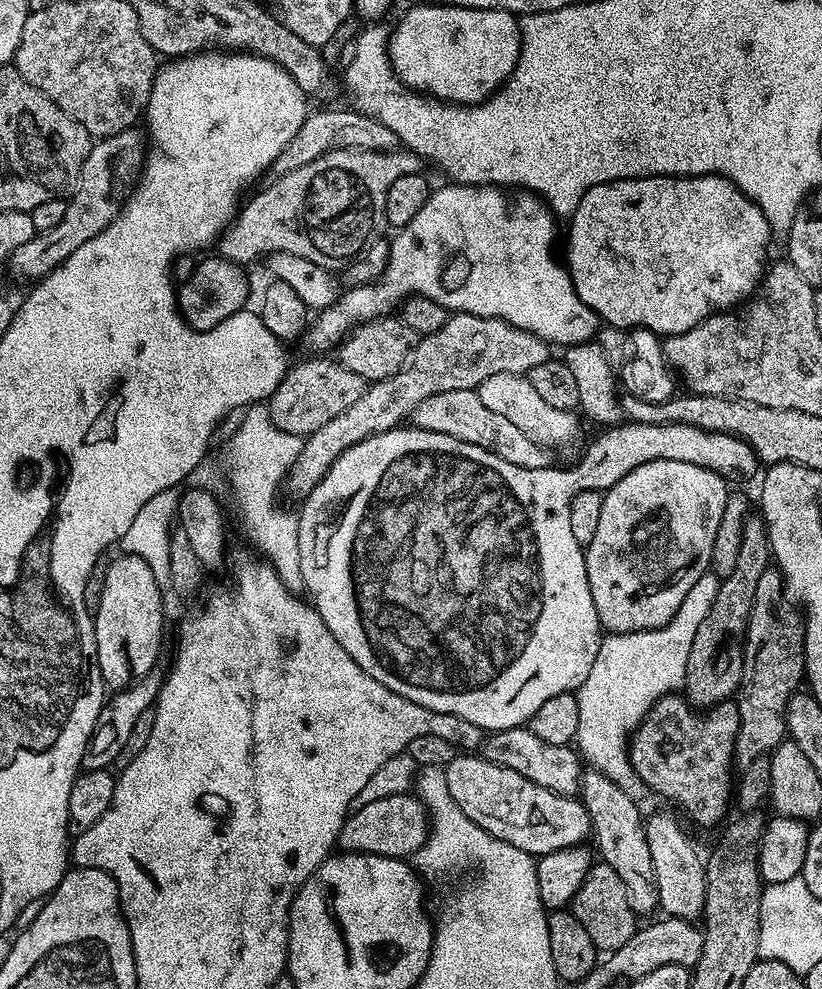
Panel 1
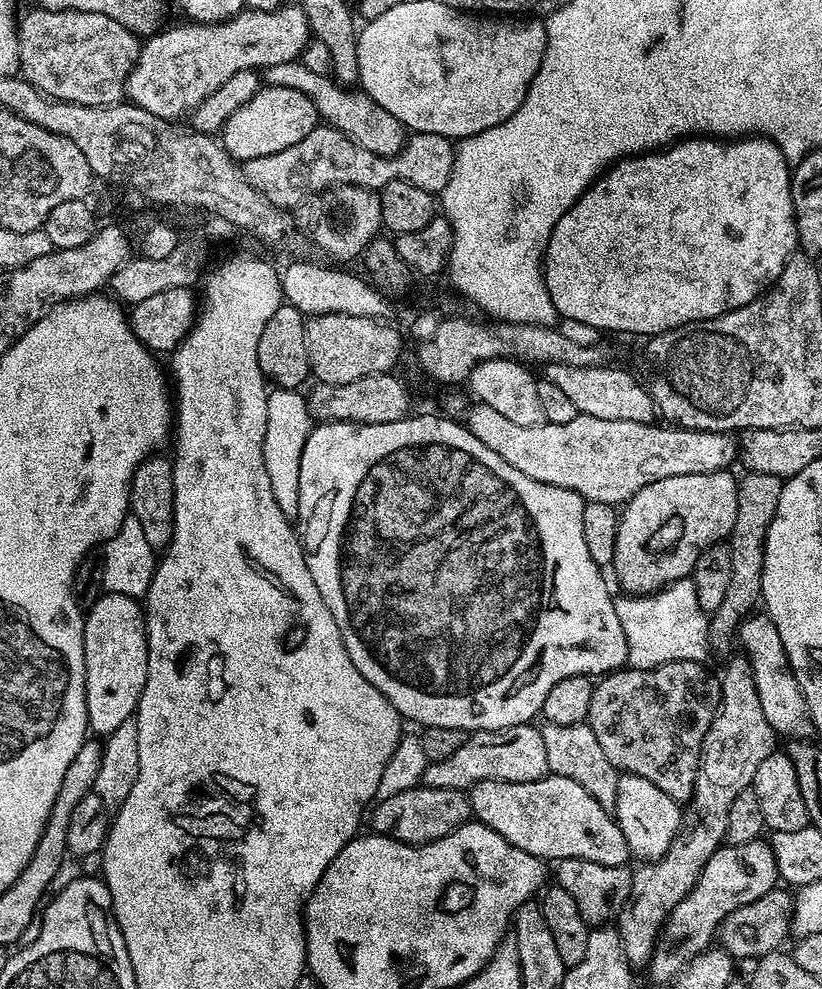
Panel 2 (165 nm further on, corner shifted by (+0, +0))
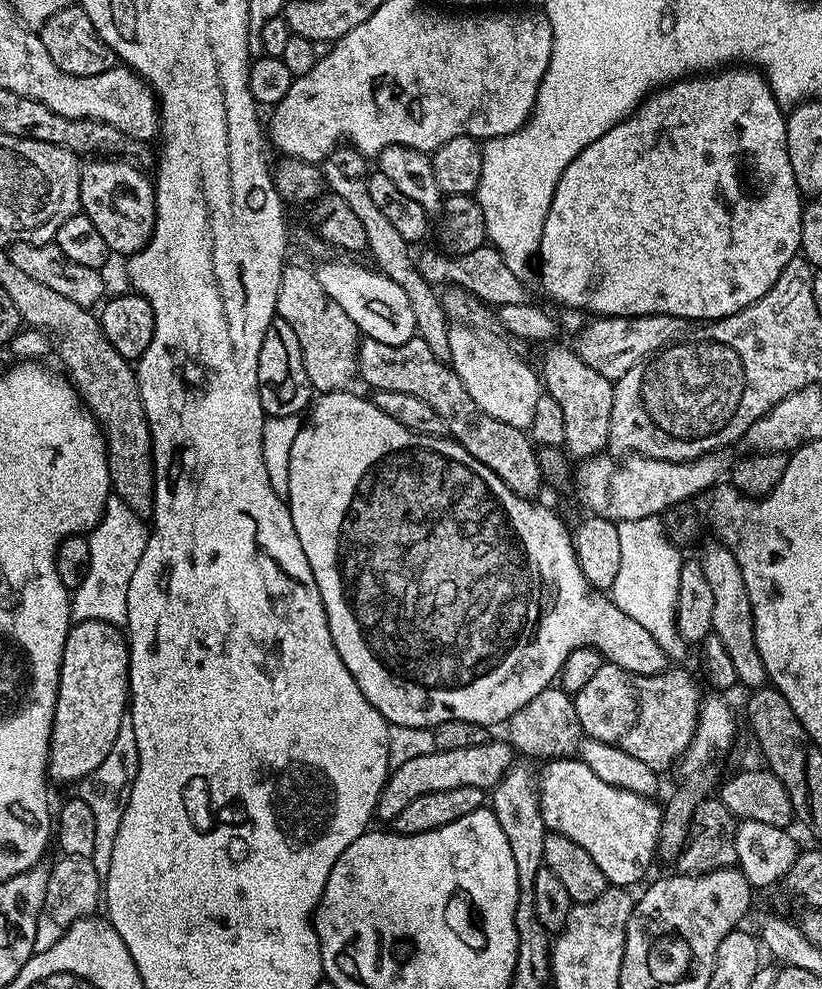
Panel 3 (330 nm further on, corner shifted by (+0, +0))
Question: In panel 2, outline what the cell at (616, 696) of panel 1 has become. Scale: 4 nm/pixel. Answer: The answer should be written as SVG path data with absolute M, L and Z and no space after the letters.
M690 578L675 580L662 588L649 591L647 594L620 594L615 597L618 622L622 622L622 634L626 634L628 643L628 664L634 668L656 668L666 662L679 660L707 661L710 656L708 643L709 613L702 610L694 582Z

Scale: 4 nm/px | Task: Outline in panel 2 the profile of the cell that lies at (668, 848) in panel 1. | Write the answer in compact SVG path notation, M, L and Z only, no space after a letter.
M621 775L616 794L616 807L614 809L616 825L628 843L629 853L637 856L640 862L655 862L670 850L670 842L674 842L677 832L680 831L682 819L681 805L670 794L662 794L654 782L646 782L646 778Z

